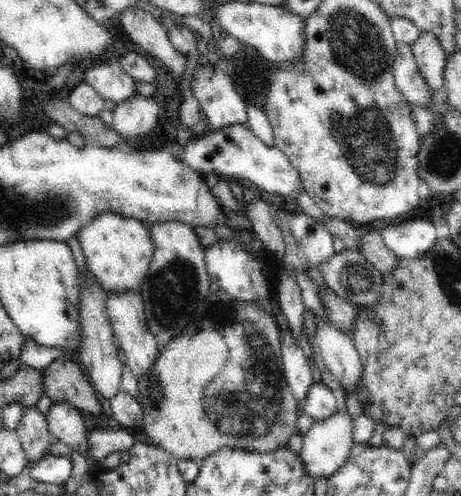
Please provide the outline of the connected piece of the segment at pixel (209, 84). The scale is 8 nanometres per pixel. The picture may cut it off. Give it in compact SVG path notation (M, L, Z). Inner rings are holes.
M199 62L191 79L191 89L212 129L221 131L235 124L249 128L245 102L235 90L231 76L220 67Z

